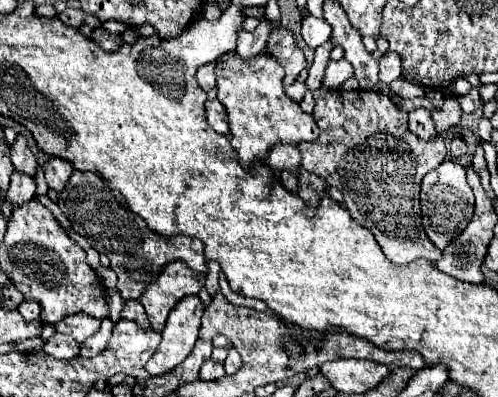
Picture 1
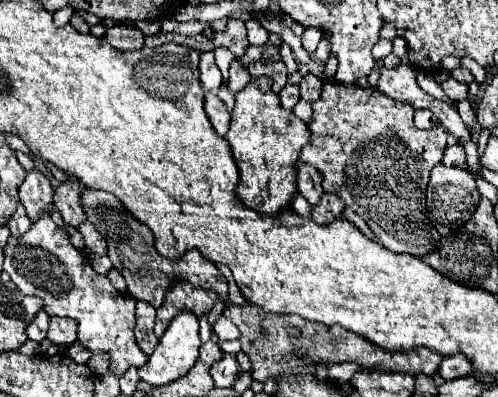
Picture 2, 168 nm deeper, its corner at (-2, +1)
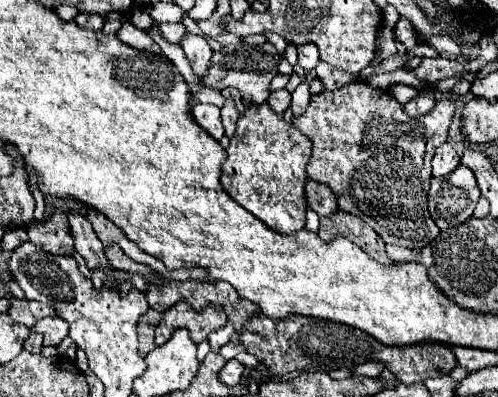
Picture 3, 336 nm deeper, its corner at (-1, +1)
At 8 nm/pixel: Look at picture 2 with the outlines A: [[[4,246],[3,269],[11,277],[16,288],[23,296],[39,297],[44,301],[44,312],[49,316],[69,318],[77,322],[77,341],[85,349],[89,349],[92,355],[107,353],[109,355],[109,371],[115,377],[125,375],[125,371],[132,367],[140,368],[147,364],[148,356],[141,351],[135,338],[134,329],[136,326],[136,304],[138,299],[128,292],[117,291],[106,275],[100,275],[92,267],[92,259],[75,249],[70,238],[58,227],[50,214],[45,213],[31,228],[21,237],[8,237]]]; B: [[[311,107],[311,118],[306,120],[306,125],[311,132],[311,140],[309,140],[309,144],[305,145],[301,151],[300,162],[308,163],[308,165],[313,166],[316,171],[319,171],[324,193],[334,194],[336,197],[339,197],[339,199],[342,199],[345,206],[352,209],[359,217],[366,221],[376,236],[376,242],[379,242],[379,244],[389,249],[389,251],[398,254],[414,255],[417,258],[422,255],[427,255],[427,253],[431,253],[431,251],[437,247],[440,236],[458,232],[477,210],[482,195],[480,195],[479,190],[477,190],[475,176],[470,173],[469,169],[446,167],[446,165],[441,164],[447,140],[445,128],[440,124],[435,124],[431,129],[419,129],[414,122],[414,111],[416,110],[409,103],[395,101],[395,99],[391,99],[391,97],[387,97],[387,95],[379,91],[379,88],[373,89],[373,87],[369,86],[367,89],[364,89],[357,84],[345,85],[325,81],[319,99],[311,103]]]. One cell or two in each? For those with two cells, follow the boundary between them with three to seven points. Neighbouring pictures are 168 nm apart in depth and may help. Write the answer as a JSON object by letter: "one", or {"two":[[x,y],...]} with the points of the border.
{"A":"one","B":{"two":[[440,163],[430,171],[425,189],[426,213],[431,224],[440,235]]}}

